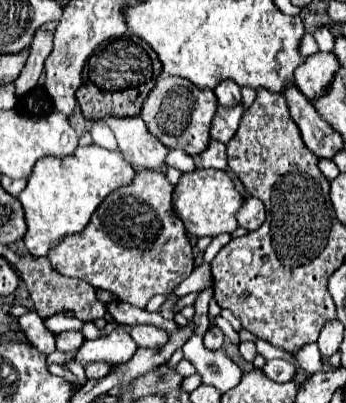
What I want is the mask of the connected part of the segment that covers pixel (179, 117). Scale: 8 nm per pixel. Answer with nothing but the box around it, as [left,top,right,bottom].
[141,77,217,155]

